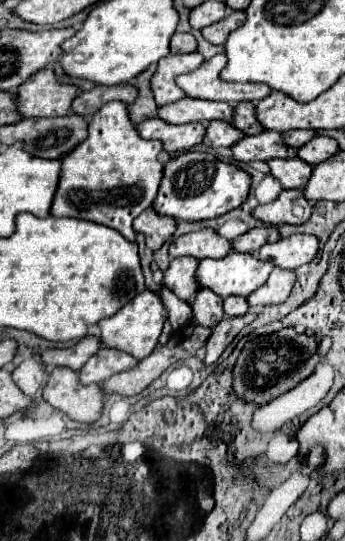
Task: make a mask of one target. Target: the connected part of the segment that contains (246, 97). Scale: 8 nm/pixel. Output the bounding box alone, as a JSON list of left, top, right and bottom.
[176,55,272,103]

